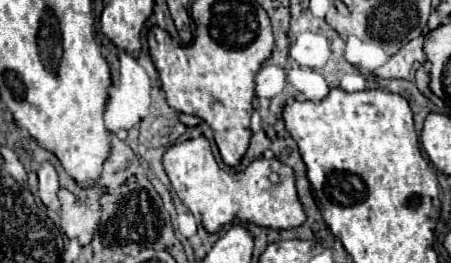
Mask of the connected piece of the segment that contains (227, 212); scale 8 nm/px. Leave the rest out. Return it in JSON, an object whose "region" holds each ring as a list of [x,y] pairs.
{"region":[[[195,137],[171,145],[163,155],[163,167],[177,197],[191,213],[201,215],[201,225],[209,233],[217,233],[223,225],[231,223],[233,217],[271,229],[291,229],[305,221],[305,213],[295,191],[293,169],[275,157],[259,157],[247,169],[230,173],[215,163],[207,139]]]}

